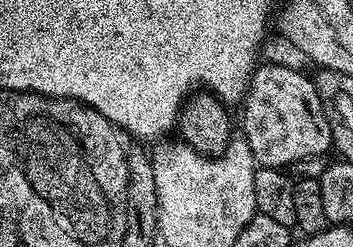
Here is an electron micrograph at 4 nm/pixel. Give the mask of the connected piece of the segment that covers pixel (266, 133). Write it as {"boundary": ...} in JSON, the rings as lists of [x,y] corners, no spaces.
{"boundary":[[[258,65],[249,80],[244,106],[243,141],[251,148],[258,167],[290,168],[296,161],[328,155],[333,146],[331,124],[310,75],[300,74],[289,66]]]}

